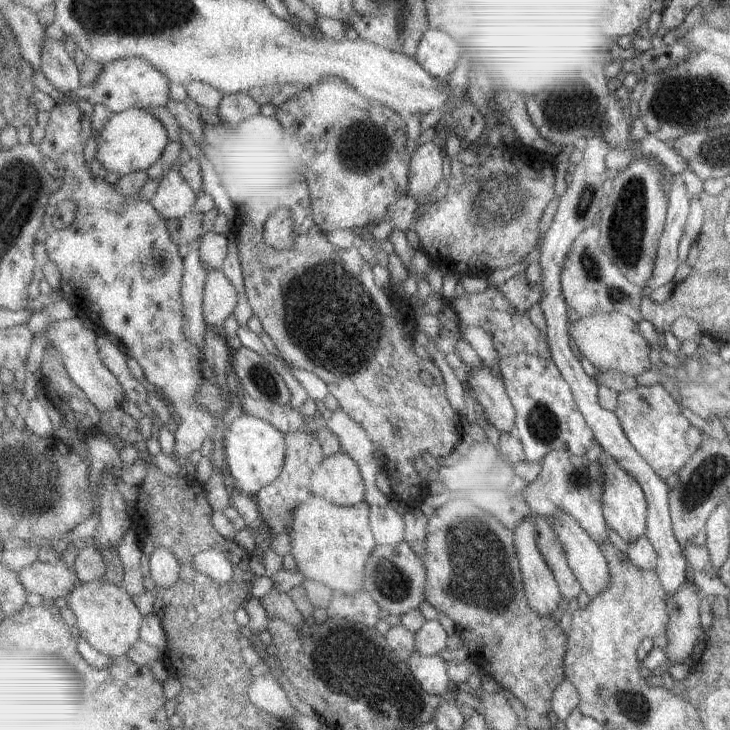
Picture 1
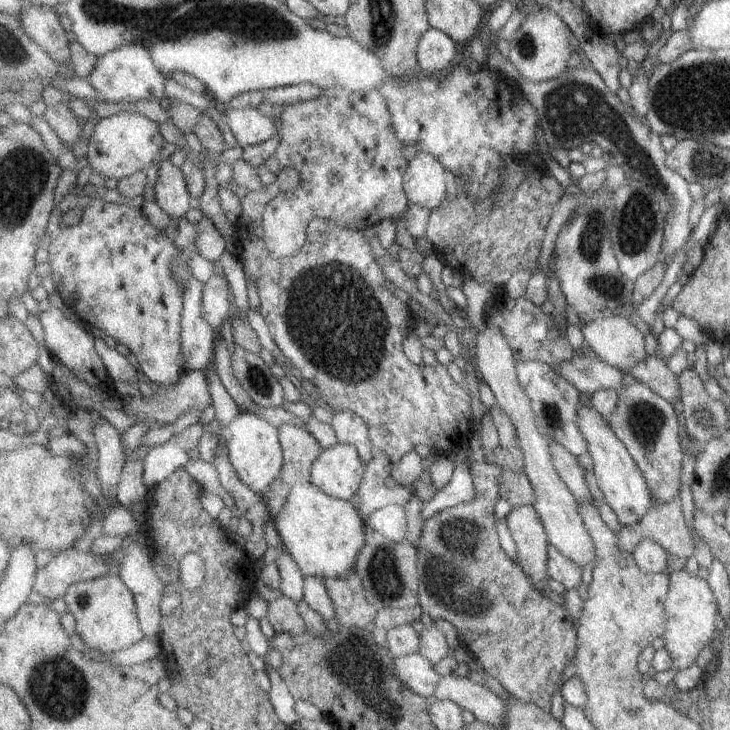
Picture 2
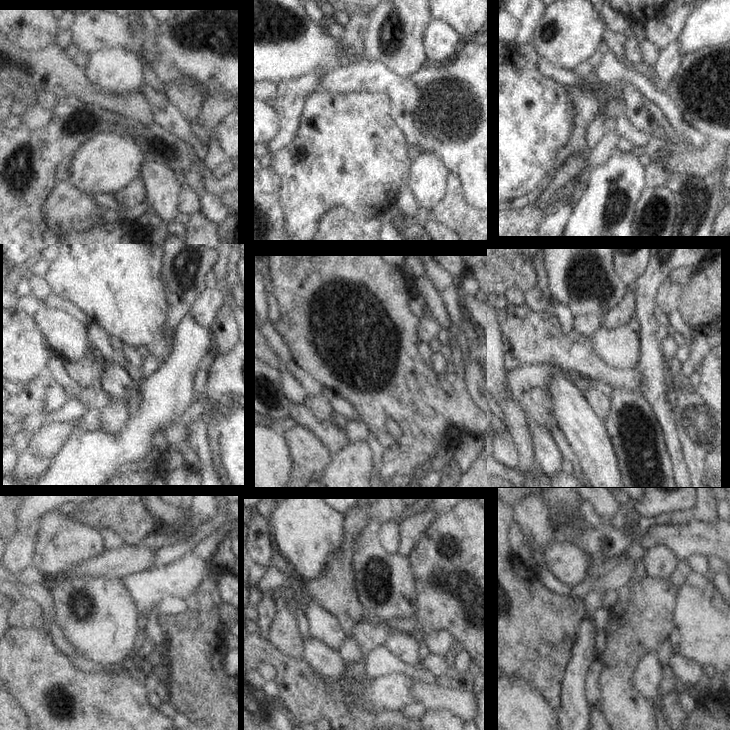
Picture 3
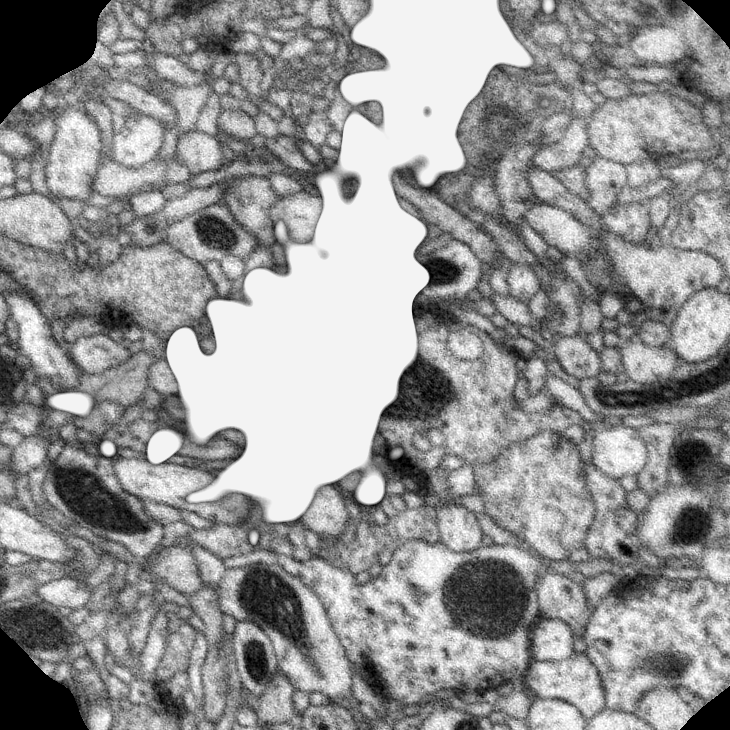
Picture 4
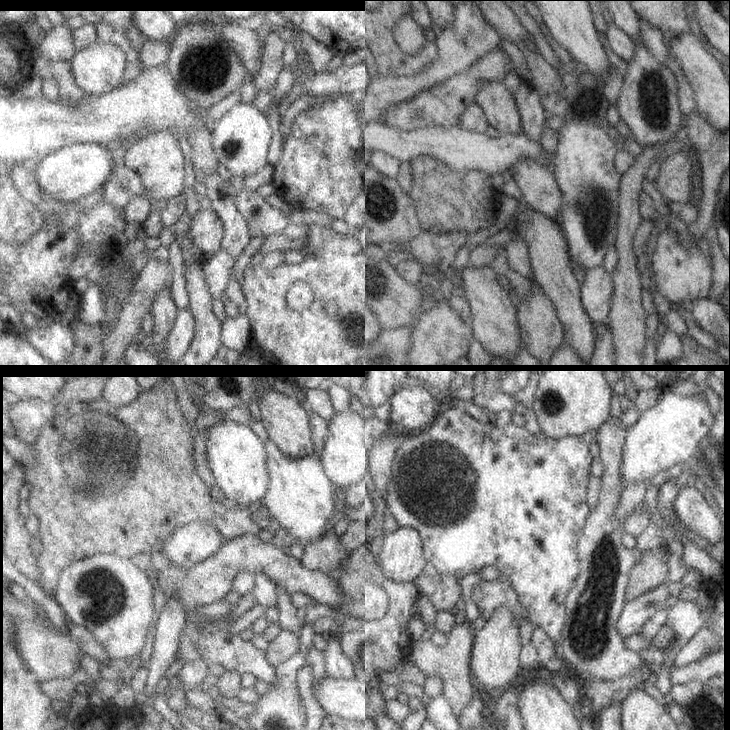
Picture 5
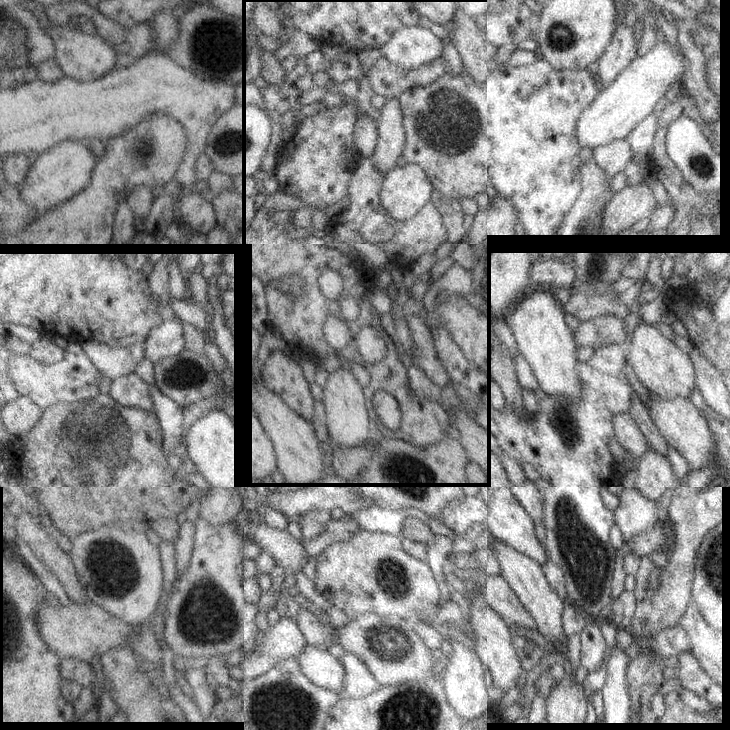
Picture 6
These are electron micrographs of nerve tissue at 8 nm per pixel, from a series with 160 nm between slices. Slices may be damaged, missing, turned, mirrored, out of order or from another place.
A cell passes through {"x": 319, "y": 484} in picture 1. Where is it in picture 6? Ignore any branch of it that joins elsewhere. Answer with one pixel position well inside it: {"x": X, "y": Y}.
{"x": 346, "y": 405}

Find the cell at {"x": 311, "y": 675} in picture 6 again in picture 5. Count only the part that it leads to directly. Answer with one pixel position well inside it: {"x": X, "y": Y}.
{"x": 355, "y": 700}

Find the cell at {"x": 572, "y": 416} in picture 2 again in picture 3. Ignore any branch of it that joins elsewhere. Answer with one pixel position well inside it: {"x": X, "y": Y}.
{"x": 538, "y": 403}

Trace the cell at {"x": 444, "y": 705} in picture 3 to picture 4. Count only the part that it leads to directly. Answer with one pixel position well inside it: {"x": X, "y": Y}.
{"x": 111, "y": 181}

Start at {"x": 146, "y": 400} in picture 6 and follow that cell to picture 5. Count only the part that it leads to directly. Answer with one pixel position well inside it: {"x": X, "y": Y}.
{"x": 123, "y": 388}

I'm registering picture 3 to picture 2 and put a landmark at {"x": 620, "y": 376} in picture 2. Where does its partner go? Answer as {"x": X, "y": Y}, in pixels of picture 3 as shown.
{"x": 611, "y": 381}

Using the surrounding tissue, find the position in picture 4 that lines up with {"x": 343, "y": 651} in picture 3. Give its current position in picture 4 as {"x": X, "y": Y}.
{"x": 187, "y": 155}

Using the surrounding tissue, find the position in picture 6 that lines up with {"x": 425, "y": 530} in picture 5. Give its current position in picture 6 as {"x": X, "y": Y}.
{"x": 431, "y": 165}

